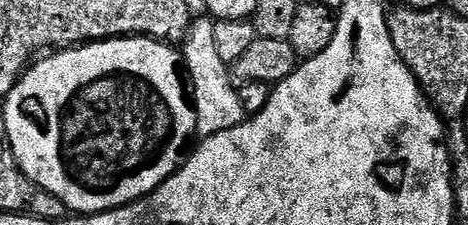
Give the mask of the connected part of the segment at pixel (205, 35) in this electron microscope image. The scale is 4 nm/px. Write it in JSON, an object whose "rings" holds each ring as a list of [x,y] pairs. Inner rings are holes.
{"rings":[[[198,16],[191,21],[190,33],[186,36],[181,52],[186,60],[188,90],[196,112],[197,137],[204,139],[216,136],[216,132],[228,132],[228,128],[236,128],[245,122],[248,115],[238,95],[239,87],[230,82],[228,63],[220,60],[214,40],[214,22],[209,17]]]}

